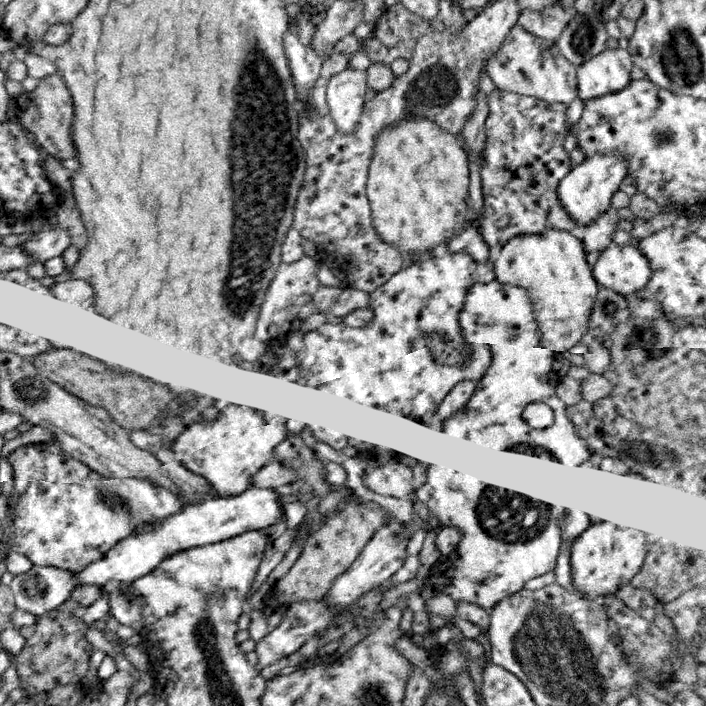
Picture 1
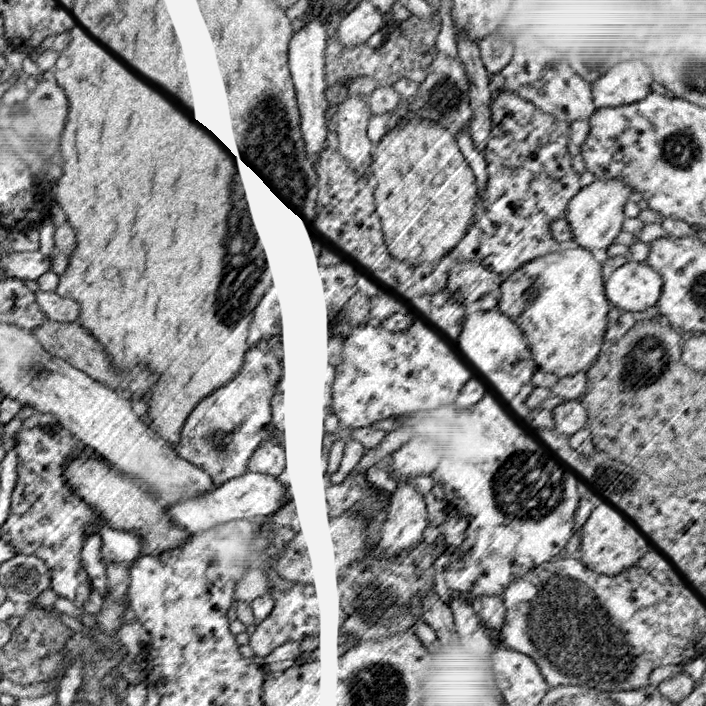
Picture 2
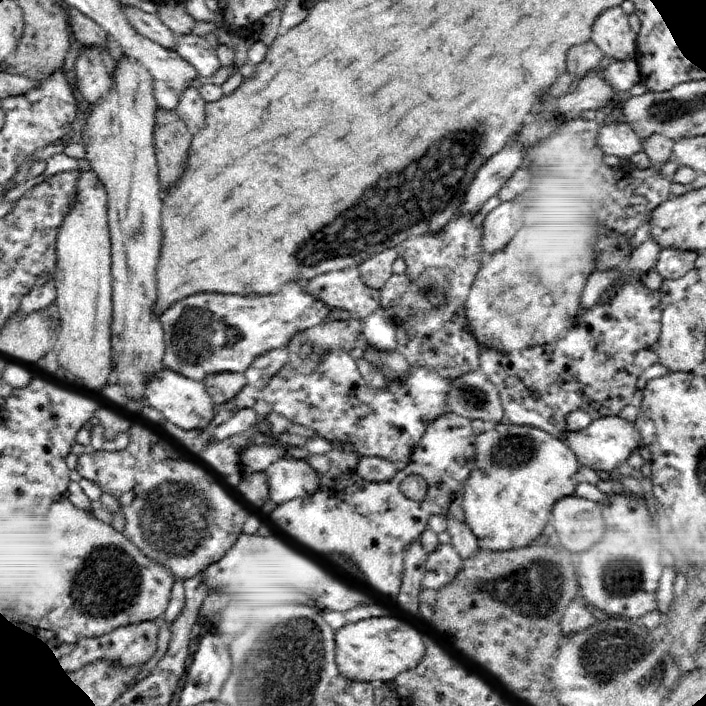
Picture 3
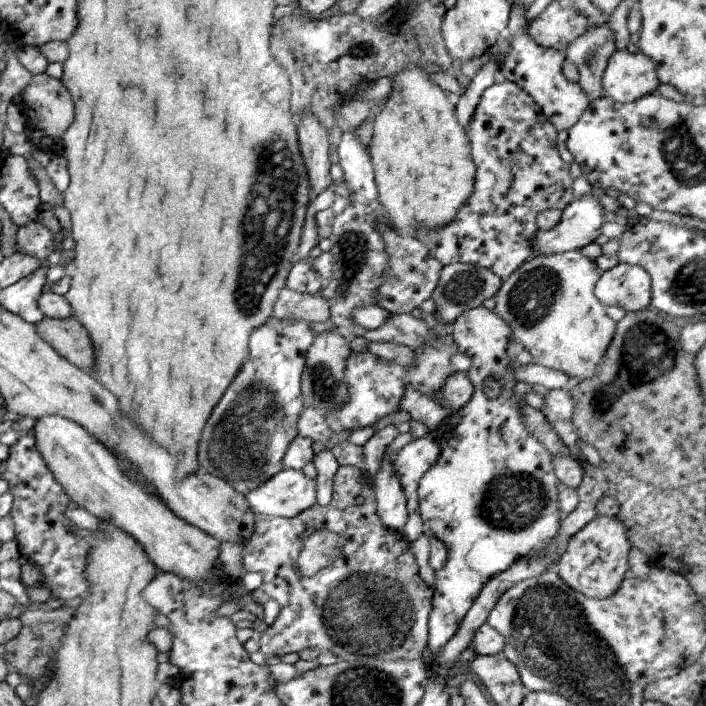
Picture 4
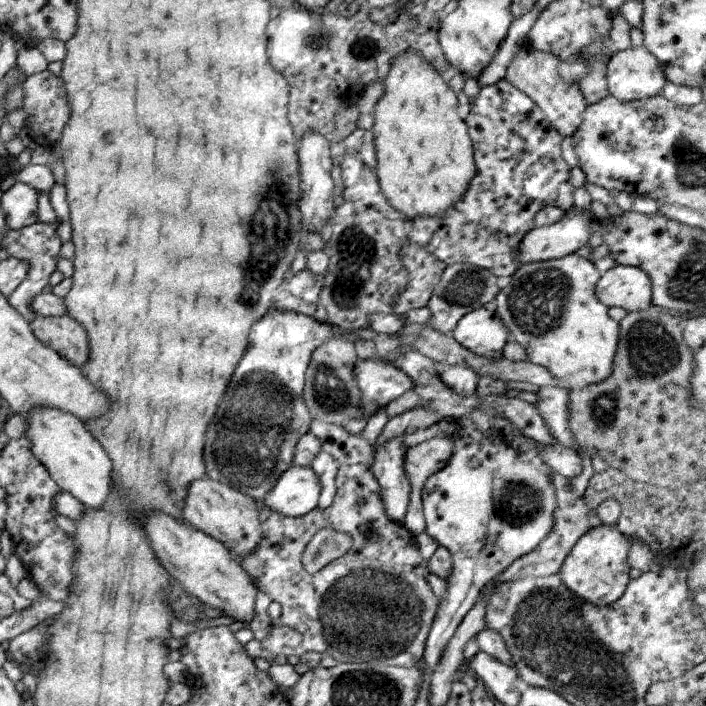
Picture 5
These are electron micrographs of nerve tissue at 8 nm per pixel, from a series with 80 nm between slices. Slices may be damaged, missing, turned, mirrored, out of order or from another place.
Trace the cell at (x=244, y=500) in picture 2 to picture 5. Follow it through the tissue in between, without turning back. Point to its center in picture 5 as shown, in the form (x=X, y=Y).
(x=296, y=492)

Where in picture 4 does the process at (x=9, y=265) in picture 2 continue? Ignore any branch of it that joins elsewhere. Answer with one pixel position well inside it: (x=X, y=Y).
(x=17, y=267)

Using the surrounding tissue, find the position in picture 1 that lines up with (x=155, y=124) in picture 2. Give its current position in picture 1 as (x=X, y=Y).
(x=154, y=121)

